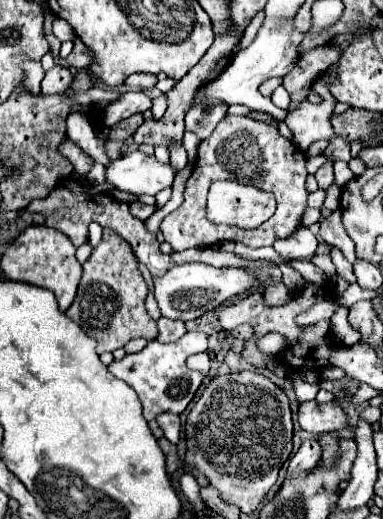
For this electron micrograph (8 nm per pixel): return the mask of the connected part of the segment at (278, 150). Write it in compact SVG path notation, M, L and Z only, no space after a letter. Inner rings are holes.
M226 116L214 128L212 136L202 140L198 146L198 156L194 162L194 172L186 182L184 204L170 212L162 222L160 230L172 250L186 248L208 248L222 240L244 242L250 248L272 246L278 238L292 236L302 226L302 214L306 210L306 156L288 138L280 136L278 128L248 116ZM220 178L230 178L236 182L248 182L276 196L278 208L274 216L262 226L250 230L229 225L213 225L206 218L208 188Z

